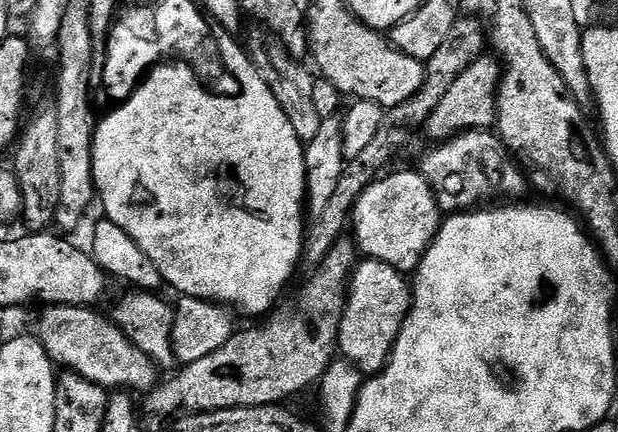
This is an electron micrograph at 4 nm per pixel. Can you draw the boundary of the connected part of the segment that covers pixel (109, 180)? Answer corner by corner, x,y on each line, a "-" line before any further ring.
229,35
222,42
222,48
228,69
232,69
232,73
236,73
236,81
244,85
244,97
240,97
240,101
212,101
212,97
204,97
204,93
196,89
196,81
192,81
192,73
188,73
188,69
160,69
160,73
156,73
156,77
152,77
140,93
136,93
136,101
132,101
128,109
120,109
120,113
109,112
101,121
99,118
92,135
92,182
96,185
99,204
100,201
104,204
103,216
122,227
122,231
126,231
126,235
130,235
130,239
146,251
146,259
158,267
160,280
165,286
173,285
177,294
211,301
237,314
263,318
277,308
280,292
287,287
288,280
296,273
296,264
304,257
308,196
304,145
298,135
294,135
294,127
290,127
286,113
278,107
278,99
274,99
270,87
266,87
266,79
258,75
251,56
236,42
236,37

